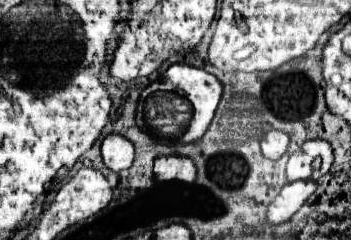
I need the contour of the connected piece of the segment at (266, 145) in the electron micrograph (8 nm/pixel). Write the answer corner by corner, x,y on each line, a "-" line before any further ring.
272,129
262,137
262,153
268,159
280,159
286,153
288,143
290,143
290,139
284,131
274,131

